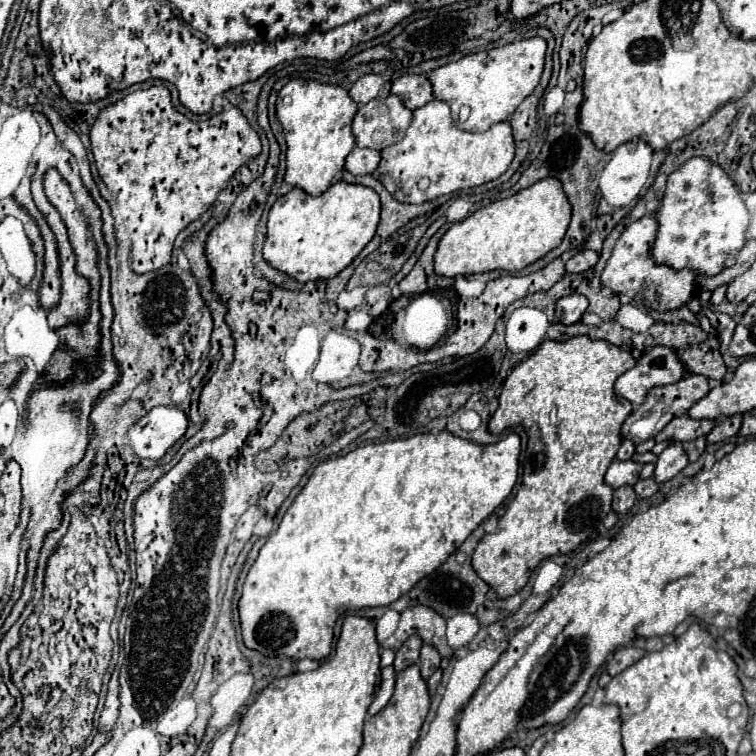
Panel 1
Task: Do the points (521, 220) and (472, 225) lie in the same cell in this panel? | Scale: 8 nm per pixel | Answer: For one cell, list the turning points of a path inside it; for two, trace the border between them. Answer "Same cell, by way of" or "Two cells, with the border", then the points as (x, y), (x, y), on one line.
Same cell, by way of (497, 231)

